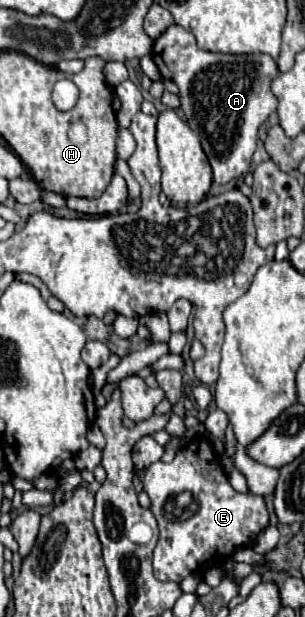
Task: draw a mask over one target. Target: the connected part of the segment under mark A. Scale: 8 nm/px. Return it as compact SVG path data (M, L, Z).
M177 24L155 40L153 60L161 76L179 86L181 110L189 128L201 140L213 168L213 182L227 184L245 176L255 152L257 130L277 108L271 92L271 80L279 74L275 60L271 56L249 56L245 62L231 62L231 54L213 54L197 48L195 36Z

